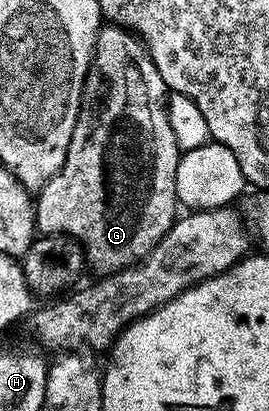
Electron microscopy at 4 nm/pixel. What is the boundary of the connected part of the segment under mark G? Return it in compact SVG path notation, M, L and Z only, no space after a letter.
M116 25L102 26L97 35L97 48L93 50L93 62L89 65L89 72L85 78L85 89L81 92L81 104L75 121L75 129L71 133L69 152L63 165L48 181L42 185L41 190L35 195L35 214L37 217L37 231L41 235L69 235L81 245L85 252L85 261L88 270L98 271L98 276L104 277L121 271L124 267L131 267L134 263L141 262L152 253L159 240L172 229L179 218L179 204L177 190L175 189L175 173L179 148L175 141L175 133L171 133L169 113L167 110L167 88L163 77L159 77L159 69L155 69L155 61L151 61L145 44L137 38L136 34L126 31Z

